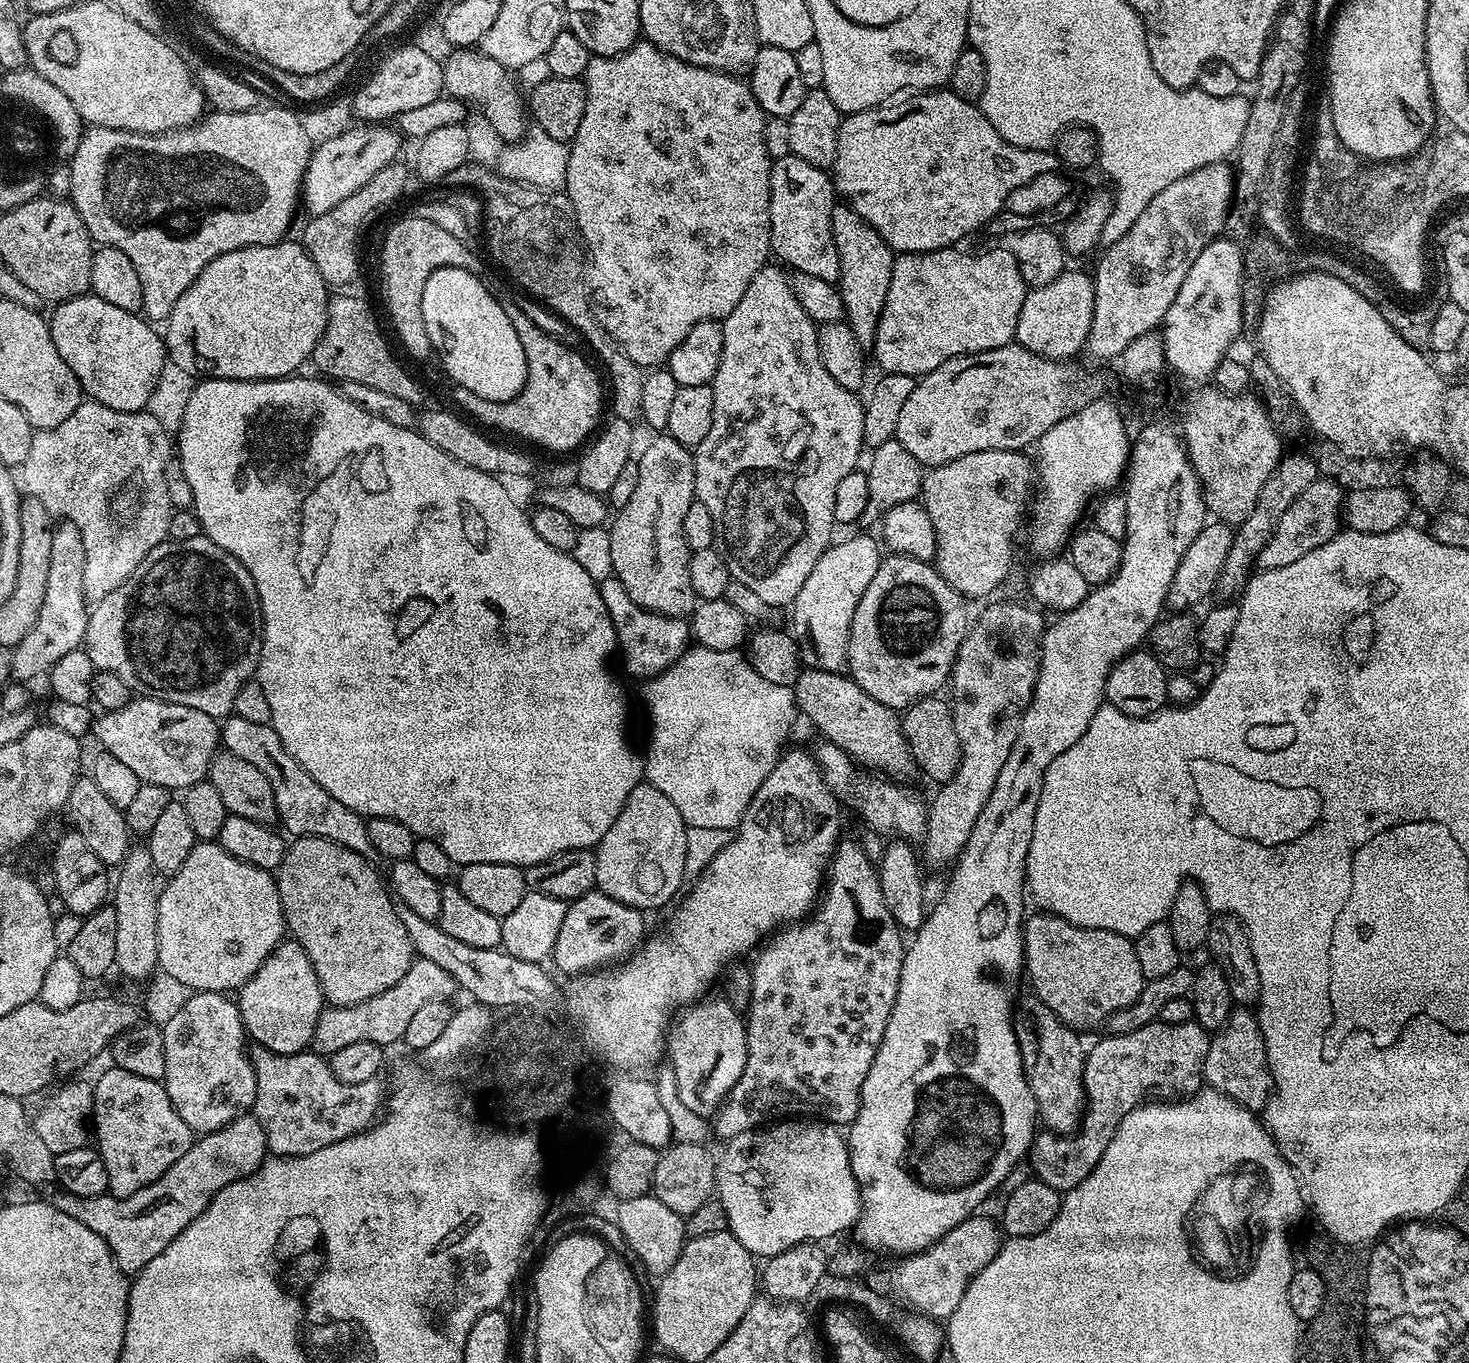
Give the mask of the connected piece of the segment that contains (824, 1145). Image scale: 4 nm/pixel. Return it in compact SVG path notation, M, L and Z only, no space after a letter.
M785 1118L771 1126L756 1129L755 1132L743 1132L732 1137L723 1145L724 1153L716 1160L716 1190L715 1195L722 1202L722 1210L726 1210L728 1231L753 1257L767 1258L774 1254L782 1254L782 1250L790 1250L790 1246L807 1244L809 1242L825 1242L836 1238L839 1232L853 1227L860 1217L860 1187L852 1173L850 1158L848 1157L848 1141L845 1133L837 1125L827 1123L819 1118Z

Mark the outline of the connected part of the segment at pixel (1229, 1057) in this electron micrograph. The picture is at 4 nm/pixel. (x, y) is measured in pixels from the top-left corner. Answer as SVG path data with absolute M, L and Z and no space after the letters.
M1244 1006L1233 1007L1225 1024L1209 1039L1206 1050L1206 1062L1204 1063L1203 1079L1207 1087L1216 1088L1222 1094L1240 1103L1242 1107L1251 1110L1260 1110L1267 1105L1273 1091L1272 1071L1268 1069L1268 1055L1266 1054L1266 1042L1262 1038L1260 1021L1255 1011Z

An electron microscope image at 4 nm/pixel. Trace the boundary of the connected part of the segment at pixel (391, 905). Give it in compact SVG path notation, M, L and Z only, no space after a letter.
M302 836L293 839L285 847L282 862L274 872L276 885L280 891L280 901L282 902L287 931L290 933L291 939L298 941L306 950L306 954L310 958L310 966L314 966L316 971L320 989L324 991L325 1001L332 1006L350 1006L358 1002L366 1002L366 998L374 998L374 994L382 994L382 990L390 990L390 986L394 986L408 973L414 959L410 935L407 934L406 927L402 926L402 921L396 913L396 904L386 887L385 877L381 873L379 876L368 864L371 863L365 857L338 842L317 836Z

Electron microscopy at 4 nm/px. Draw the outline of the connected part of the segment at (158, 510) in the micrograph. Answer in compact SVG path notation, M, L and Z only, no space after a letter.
M85 399L70 418L53 428L41 428L33 435L30 454L22 465L22 484L27 495L38 498L54 518L78 526L86 550L86 570L82 570L85 600L95 602L106 598L110 590L118 590L138 570L142 558L168 539L174 509L170 494L166 494L166 466L173 456L170 432L148 410L110 410L110 406L102 406L96 400Z

